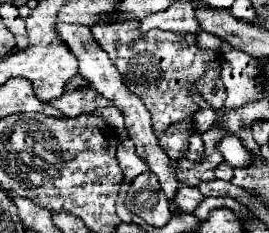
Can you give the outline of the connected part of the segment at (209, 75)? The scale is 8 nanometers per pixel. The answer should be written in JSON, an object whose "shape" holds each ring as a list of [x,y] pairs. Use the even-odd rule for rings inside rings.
{"shape":[[[138,23],[94,25],[90,31],[96,43],[110,55],[126,87],[132,93],[136,93],[146,105],[146,109],[152,113],[152,127],[154,127],[156,137],[162,137],[164,131],[172,123],[196,111],[195,103],[188,95],[190,85],[198,89],[198,93],[204,97],[204,101],[210,107],[222,109],[226,101],[226,89],[220,79],[220,59],[222,57],[216,51],[200,49],[196,45],[196,35],[162,31],[162,29],[140,33]],[[158,37],[164,37],[164,41],[158,41]]]}

